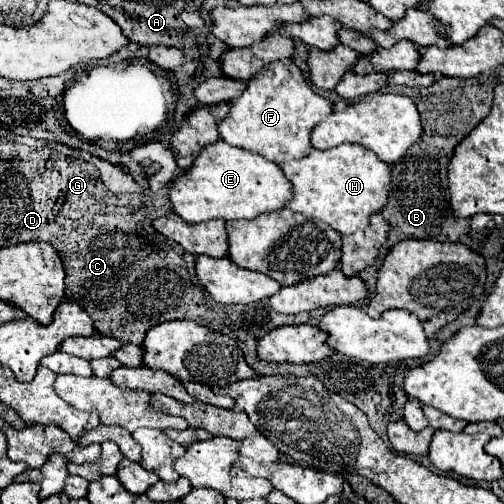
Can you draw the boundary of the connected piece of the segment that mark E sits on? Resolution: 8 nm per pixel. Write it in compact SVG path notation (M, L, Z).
M217 141L213 145L207 145L199 153L189 171L173 179L169 197L173 203L173 211L189 223L209 219L249 221L259 217L261 213L283 209L293 199L293 187L279 165L251 151L233 147L225 141Z

